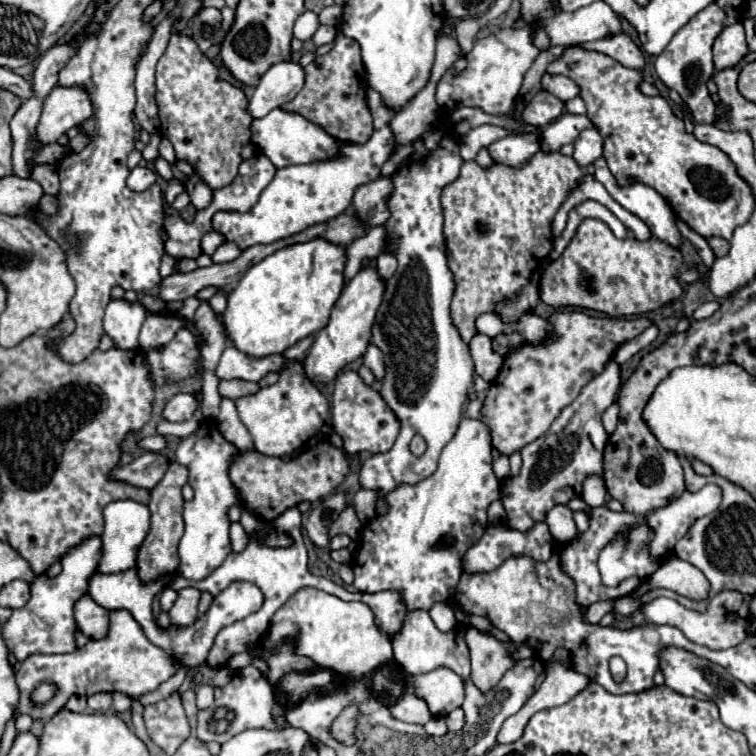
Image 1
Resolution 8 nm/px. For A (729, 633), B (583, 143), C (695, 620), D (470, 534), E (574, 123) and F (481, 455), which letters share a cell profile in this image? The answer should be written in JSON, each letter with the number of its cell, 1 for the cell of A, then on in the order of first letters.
{"A":1,"B":2,"C":1,"D":3,"E":4,"F":3}

